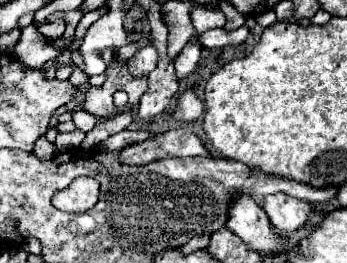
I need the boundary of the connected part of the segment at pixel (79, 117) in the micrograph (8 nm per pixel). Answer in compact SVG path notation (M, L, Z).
M86 110L72 112L72 116L74 116L74 124L76 124L76 128L78 128L78 130L82 130L82 132L92 130L92 128L94 128L94 124L98 122L98 118L96 118L94 114L86 112Z

